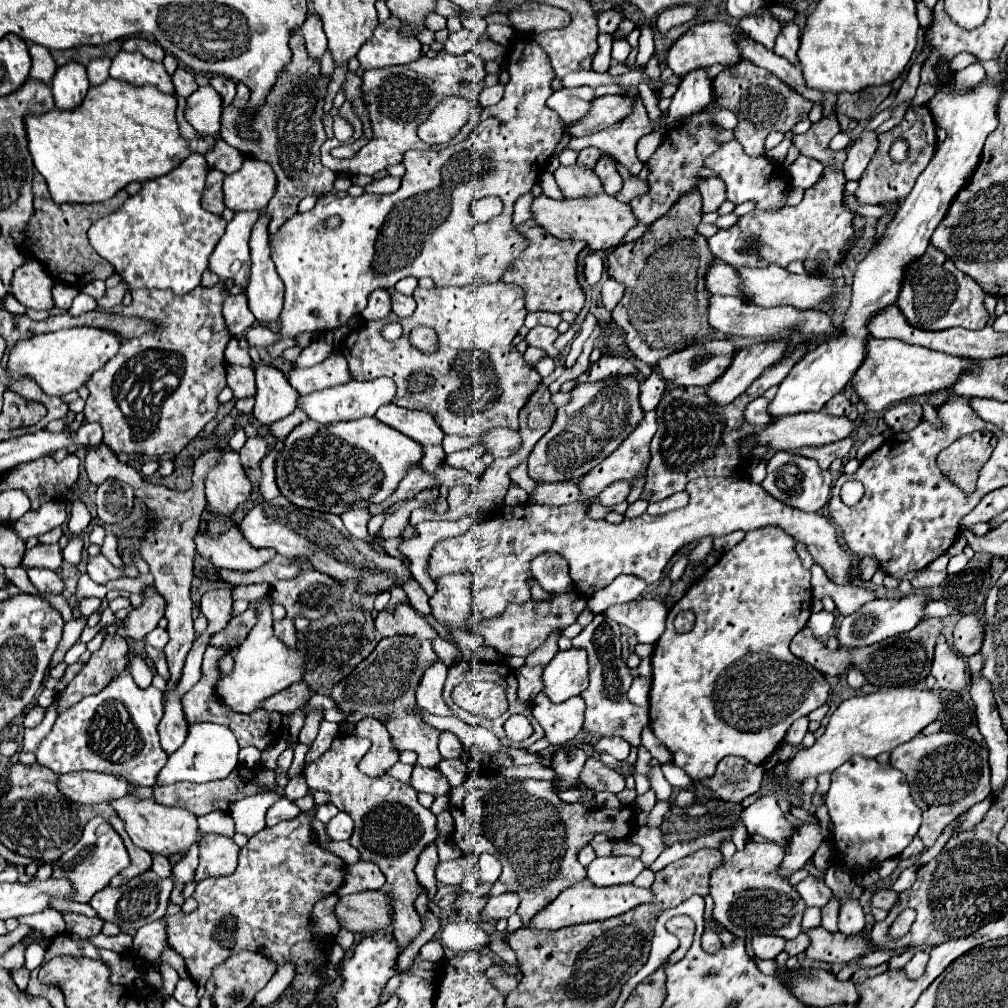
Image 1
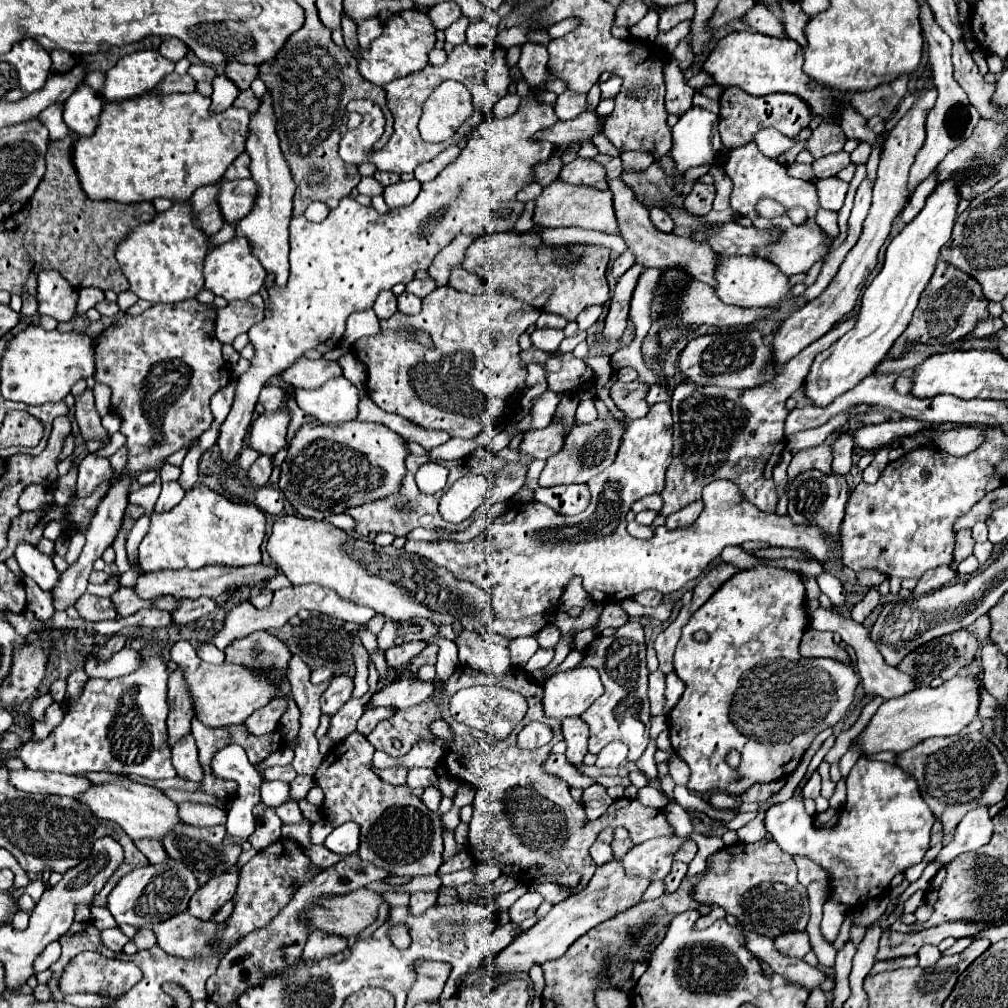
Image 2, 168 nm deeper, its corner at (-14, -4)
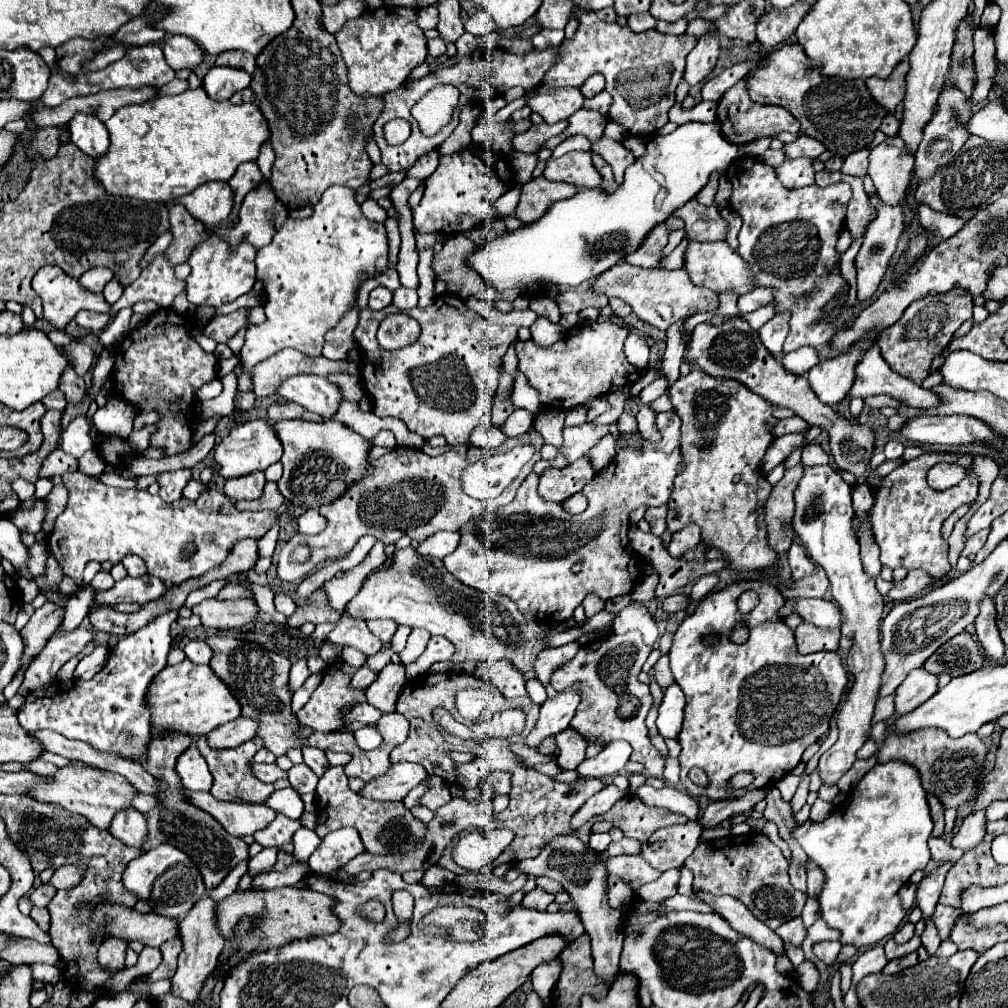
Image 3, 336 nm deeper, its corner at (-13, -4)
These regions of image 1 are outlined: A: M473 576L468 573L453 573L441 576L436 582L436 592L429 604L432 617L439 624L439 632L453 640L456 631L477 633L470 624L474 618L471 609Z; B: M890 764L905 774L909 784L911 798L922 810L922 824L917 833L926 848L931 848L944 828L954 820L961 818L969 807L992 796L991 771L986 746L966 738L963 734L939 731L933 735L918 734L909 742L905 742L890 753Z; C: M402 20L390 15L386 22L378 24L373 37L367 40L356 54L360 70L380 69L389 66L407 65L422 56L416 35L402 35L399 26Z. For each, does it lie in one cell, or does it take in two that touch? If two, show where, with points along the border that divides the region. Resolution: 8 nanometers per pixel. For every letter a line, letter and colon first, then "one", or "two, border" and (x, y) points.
A: one
B: one
C: one

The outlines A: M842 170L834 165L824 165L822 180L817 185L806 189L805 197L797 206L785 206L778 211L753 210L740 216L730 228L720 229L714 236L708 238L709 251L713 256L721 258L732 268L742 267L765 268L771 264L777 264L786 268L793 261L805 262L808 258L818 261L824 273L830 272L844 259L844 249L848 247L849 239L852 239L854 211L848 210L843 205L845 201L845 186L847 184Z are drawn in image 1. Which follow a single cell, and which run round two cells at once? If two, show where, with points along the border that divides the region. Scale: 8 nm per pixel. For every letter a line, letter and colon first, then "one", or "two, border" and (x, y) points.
A: one

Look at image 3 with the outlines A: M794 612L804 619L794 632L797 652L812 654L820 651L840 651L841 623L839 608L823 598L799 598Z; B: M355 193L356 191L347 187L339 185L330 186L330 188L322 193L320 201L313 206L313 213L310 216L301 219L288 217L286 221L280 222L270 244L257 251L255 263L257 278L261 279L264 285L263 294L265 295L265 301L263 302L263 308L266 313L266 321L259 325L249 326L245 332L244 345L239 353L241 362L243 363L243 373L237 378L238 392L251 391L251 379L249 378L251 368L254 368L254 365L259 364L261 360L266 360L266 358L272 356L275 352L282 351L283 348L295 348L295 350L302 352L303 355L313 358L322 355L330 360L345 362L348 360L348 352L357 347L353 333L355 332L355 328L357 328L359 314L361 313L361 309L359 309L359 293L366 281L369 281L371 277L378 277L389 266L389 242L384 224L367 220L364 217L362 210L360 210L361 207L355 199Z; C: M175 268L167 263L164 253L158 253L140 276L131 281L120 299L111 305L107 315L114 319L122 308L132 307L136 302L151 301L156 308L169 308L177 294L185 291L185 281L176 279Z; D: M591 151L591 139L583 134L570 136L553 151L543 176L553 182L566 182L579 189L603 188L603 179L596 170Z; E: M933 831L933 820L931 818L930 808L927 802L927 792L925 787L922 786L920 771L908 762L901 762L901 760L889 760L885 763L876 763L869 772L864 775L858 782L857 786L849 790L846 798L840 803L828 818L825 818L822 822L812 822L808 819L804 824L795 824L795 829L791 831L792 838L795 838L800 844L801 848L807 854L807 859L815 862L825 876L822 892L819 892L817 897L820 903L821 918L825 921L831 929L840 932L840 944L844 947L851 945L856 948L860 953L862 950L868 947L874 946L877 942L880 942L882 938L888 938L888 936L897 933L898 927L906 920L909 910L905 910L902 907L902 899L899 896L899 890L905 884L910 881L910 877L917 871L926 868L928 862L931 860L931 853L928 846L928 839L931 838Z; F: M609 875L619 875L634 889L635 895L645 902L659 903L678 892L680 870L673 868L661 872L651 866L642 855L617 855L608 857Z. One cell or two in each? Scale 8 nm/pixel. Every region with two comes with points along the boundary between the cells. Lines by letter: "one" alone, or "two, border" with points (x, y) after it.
A: two, border (804, 621), (809, 621), (821, 627), (840, 628)
B: two, border (370, 277), (366, 272), (358, 275), (349, 307), (324, 335), (321, 354)
C: one
D: two, border (590, 151), (572, 150), (559, 157), (553, 157)
E: one
F: two, border (663, 873), (652, 881), (639, 884), (634, 889)

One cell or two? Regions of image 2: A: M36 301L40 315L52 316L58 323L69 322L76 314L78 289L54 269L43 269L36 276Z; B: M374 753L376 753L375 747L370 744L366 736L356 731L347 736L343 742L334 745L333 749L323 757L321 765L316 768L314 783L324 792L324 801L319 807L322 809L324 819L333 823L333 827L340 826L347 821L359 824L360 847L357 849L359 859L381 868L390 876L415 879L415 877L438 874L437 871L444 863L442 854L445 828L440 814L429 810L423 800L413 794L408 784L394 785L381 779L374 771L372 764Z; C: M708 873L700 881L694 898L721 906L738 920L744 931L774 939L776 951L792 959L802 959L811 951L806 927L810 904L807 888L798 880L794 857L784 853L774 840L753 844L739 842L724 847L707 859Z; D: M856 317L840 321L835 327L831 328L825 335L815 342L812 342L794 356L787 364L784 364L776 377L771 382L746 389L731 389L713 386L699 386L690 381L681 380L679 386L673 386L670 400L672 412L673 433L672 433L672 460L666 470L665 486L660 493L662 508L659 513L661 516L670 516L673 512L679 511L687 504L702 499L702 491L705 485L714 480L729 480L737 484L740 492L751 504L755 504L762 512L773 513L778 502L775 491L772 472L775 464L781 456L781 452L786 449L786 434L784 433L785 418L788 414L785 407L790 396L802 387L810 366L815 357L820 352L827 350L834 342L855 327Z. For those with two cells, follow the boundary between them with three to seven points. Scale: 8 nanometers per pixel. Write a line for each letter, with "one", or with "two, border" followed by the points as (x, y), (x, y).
A: one
B: one
C: two, border (805, 931), (791, 931), (773, 938)
D: one

